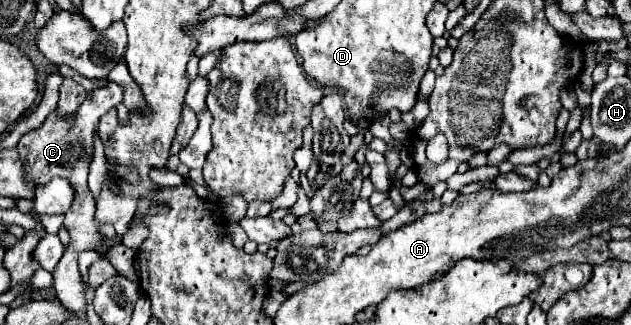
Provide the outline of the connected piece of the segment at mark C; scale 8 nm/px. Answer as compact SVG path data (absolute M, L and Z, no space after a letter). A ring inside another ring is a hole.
M109 82L105 88L97 88L91 92L91 98L87 98L79 106L77 120L73 124L57 118L57 114L49 114L37 130L27 132L17 144L17 152L25 162L25 178L29 178L29 182L33 182L35 186L41 186L55 176L67 178L73 172L77 158L85 158L85 156L93 158L93 130L99 126L99 118L109 108L121 102L123 102L123 88Z

